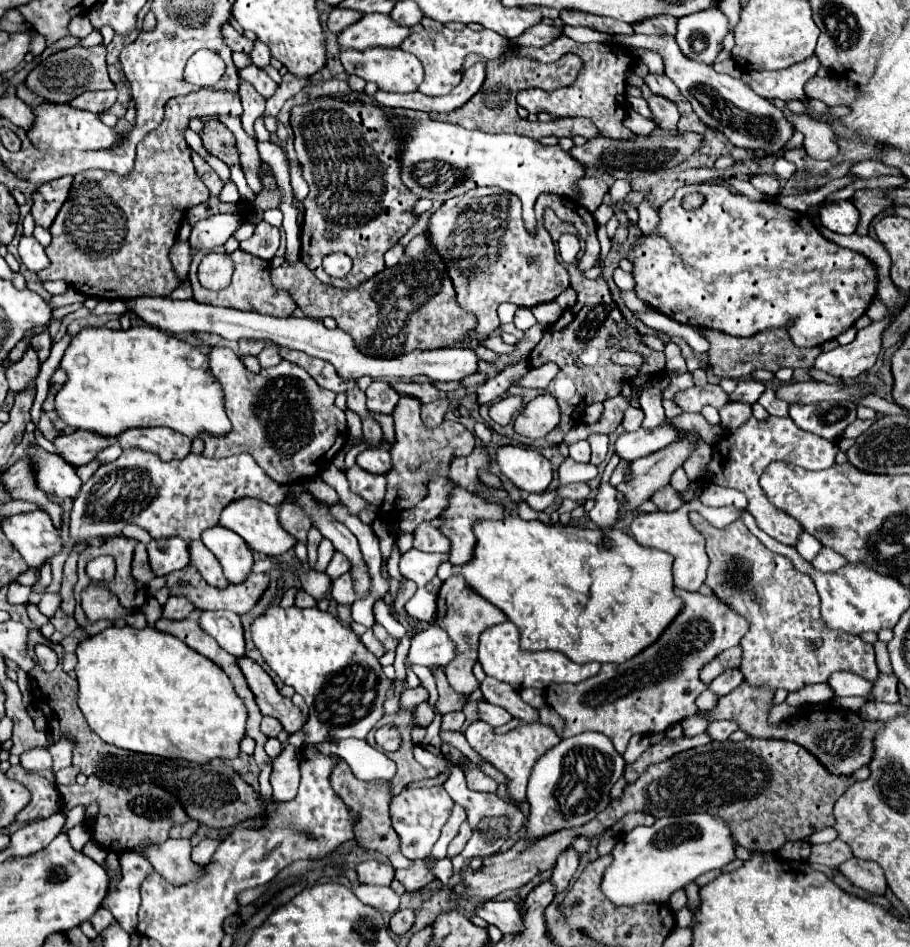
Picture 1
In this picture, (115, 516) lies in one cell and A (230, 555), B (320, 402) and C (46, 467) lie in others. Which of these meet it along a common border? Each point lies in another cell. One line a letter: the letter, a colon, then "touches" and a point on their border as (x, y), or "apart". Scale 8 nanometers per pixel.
A: touches (207, 529)
B: touches (253, 459)
C: touches (79, 491)

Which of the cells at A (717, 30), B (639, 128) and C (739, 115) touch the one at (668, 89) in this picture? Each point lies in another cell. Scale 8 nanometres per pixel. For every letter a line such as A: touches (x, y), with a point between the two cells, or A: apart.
A: apart
B: apart
C: touches (673, 83)

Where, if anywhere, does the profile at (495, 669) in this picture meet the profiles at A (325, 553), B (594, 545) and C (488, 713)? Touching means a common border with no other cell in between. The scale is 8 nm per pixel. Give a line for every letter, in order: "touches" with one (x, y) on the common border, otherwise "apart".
A: apart
B: touches (548, 649)
C: apart

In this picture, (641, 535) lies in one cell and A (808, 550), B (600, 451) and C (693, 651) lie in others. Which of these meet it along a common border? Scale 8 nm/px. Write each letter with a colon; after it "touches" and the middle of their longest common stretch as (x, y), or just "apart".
A: apart
B: apart
C: touches (685, 589)

